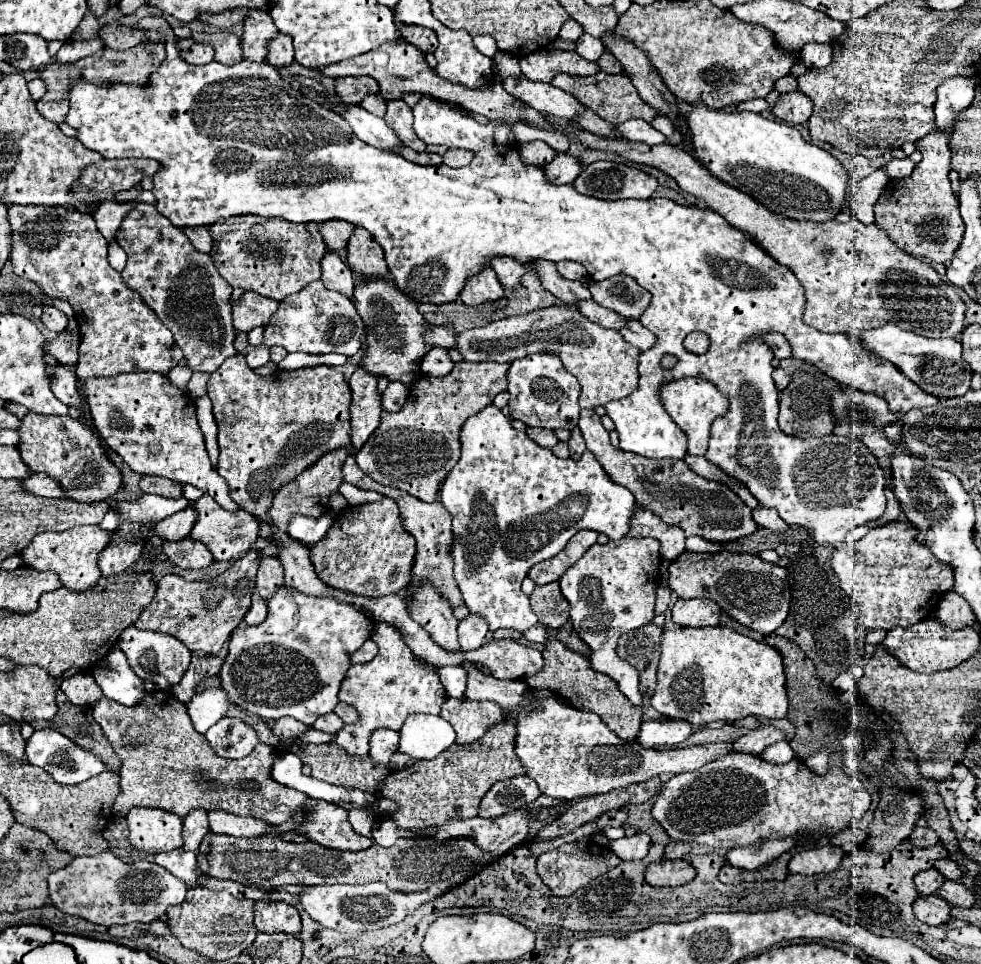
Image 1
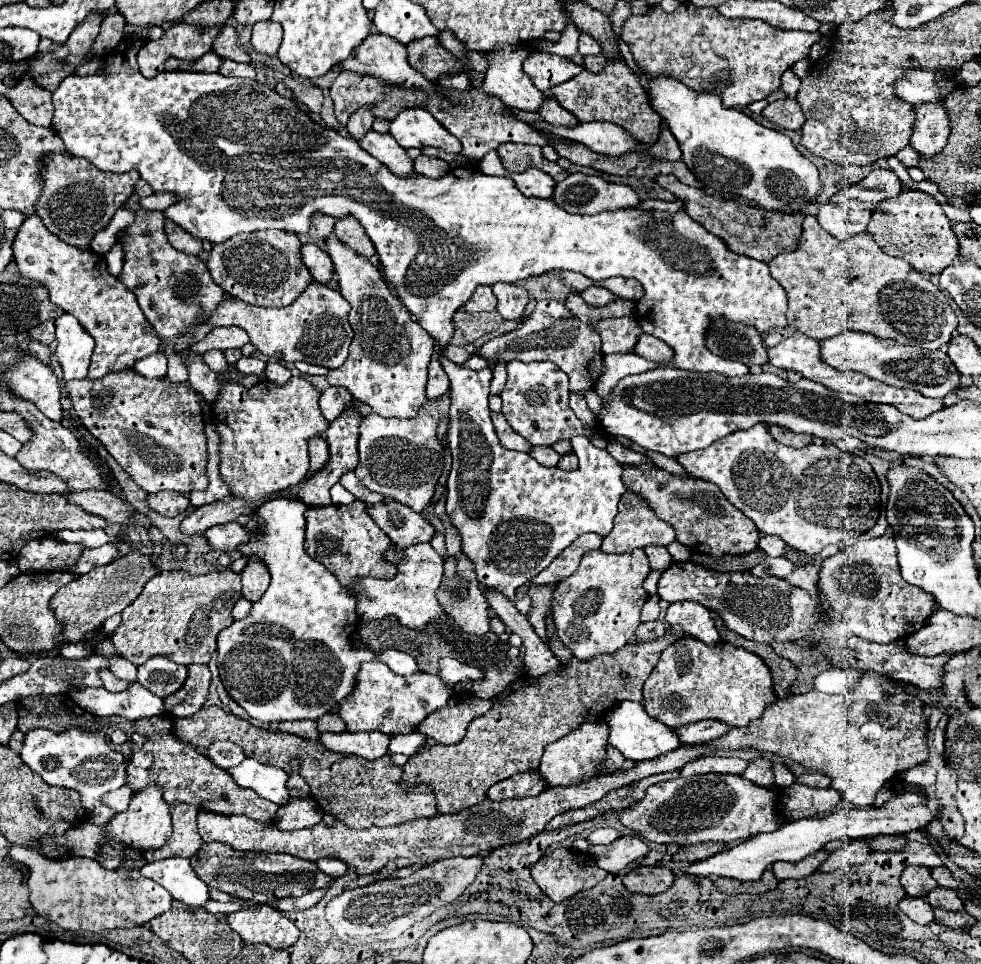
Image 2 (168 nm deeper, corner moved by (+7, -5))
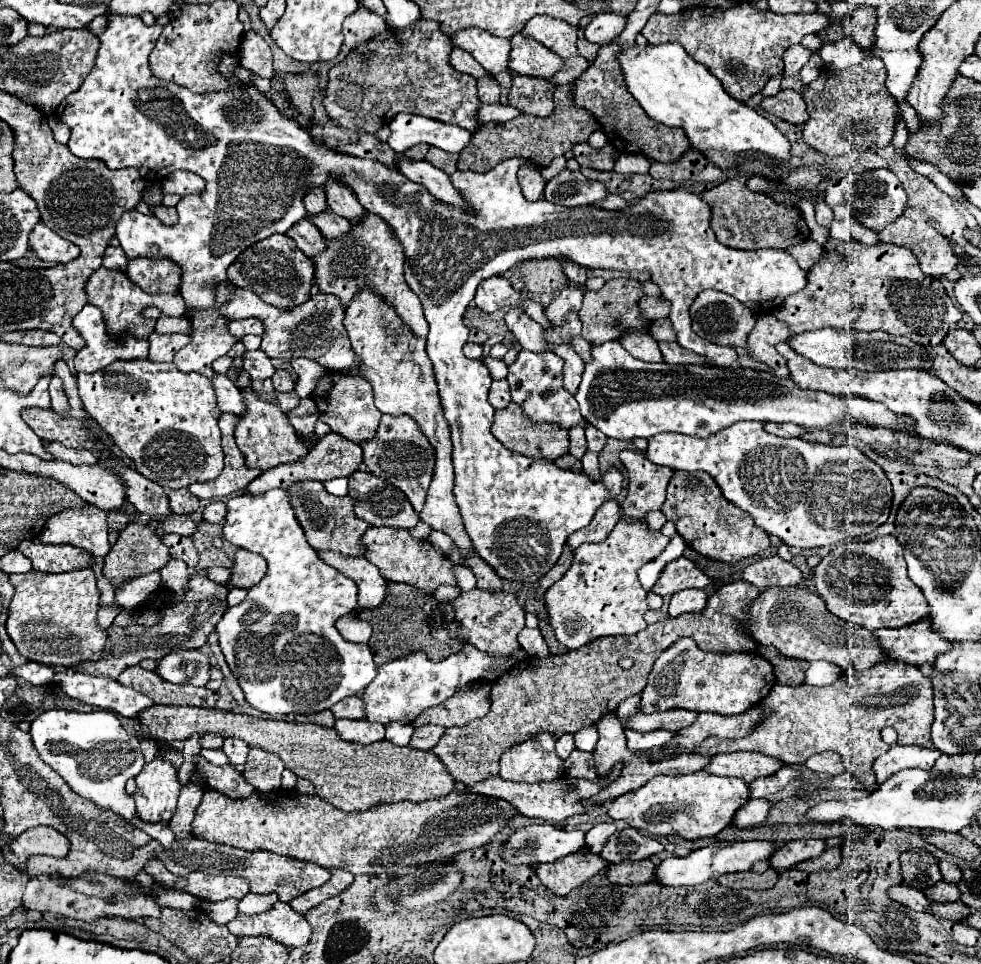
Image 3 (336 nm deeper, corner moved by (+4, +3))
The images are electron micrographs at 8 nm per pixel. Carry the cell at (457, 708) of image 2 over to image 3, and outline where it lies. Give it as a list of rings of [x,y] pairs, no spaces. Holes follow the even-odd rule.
[[[470,682],[466,688],[460,688],[454,696],[450,696],[444,704],[428,708],[422,712],[412,726],[418,728],[422,724],[438,724],[444,728],[466,726],[468,722],[486,716],[490,710],[490,684],[486,682]]]

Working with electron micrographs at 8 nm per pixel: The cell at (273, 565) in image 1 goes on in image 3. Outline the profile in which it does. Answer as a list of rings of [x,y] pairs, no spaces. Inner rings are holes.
[[[238,550],[230,584],[236,588],[250,590],[262,580],[262,576],[266,576],[266,560],[248,550]]]

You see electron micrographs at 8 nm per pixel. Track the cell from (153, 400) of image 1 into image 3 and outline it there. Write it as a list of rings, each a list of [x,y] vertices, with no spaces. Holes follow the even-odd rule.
[[[118,360],[92,374],[78,372],[78,394],[86,412],[134,462],[134,468],[162,488],[188,488],[194,482],[208,482],[220,474],[224,466],[224,454],[220,448],[218,416],[222,412],[216,406],[214,388],[206,376],[198,372],[180,372],[168,362]]]

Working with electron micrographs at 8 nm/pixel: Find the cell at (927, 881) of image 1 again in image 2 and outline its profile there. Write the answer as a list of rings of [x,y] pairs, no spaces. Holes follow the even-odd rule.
[[[907,866],[901,874],[901,884],[907,892],[907,896],[927,896],[935,886],[935,880],[931,876],[931,870],[925,866]]]

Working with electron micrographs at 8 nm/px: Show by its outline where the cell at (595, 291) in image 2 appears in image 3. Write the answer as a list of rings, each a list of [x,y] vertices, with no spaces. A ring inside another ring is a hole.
[[[566,260],[566,262],[564,262],[564,272],[566,272],[566,276],[568,276],[574,284],[578,284],[578,286],[584,286],[584,284],[586,284],[586,280],[588,280],[586,270],[584,270],[582,266],[578,266],[578,264],[574,264],[574,262],[570,262],[570,260]]]

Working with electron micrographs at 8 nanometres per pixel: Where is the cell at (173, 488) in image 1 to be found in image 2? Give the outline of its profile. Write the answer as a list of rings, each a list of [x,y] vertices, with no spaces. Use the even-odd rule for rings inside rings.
[[[179,492],[149,494],[147,502],[155,512],[159,512],[163,516],[179,516],[179,514],[187,512],[187,508],[189,508],[189,498]]]

